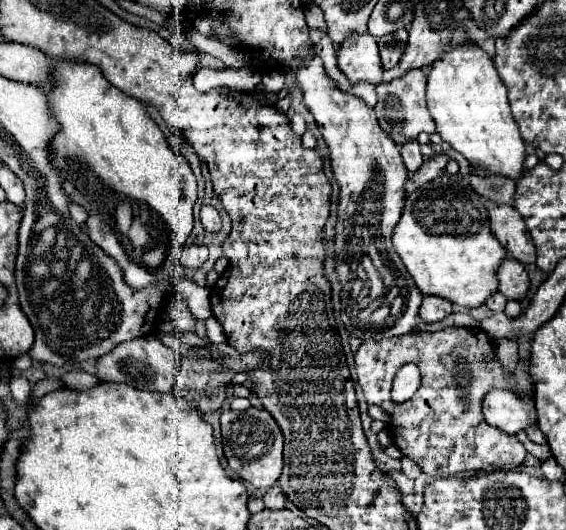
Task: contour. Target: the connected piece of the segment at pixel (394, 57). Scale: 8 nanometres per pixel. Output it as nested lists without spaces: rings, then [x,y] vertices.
[[[403,31],[403,45],[399,45],[399,43],[385,43],[385,45],[379,47],[383,69],[391,69],[391,67],[395,67],[399,63],[401,55],[403,55],[403,49],[405,49],[405,43],[407,43],[407,31]]]

